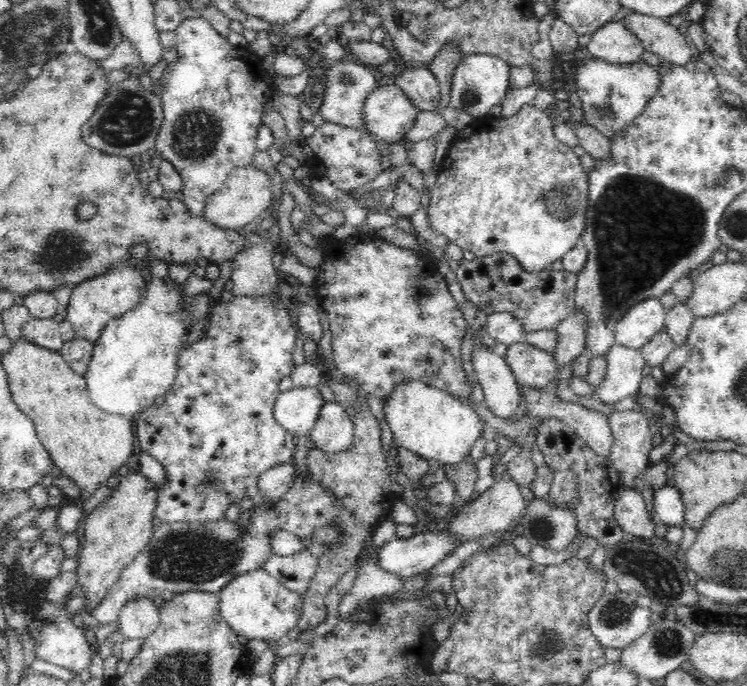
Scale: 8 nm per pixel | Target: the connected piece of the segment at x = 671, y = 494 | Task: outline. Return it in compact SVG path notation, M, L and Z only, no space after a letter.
M666 485L664 488L660 487L654 496L657 521L669 527L680 527L685 520L686 510L678 491Z

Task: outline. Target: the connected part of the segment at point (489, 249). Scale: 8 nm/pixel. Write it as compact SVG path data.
M525 104L520 112L512 118L495 118L492 115L484 115L482 120L476 120L466 128L457 131L450 140L450 148L443 162L438 168L438 178L432 186L429 201L428 213L430 213L430 226L446 235L446 238L458 244L462 249L469 250L475 256L490 256L496 253L511 254L518 264L530 274L545 273L552 269L554 262L562 260L568 253L572 252L578 243L582 241L582 236L586 232L586 222L588 220L587 210L589 204L589 180L588 173L582 168L580 156L574 154L571 146L560 141L556 134L556 126L562 121L558 115L561 112L549 105L546 108L538 108L536 104Z

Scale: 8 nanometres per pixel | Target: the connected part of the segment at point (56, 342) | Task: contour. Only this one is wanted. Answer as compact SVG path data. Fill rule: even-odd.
M32 317L24 324L22 334L22 339L26 342L46 350L56 351L56 353L61 353L60 350L65 343L61 337L60 324L52 318L44 320Z

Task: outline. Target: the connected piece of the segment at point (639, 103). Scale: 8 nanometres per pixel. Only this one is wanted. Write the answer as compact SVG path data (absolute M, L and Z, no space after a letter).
M595 57L585 58L577 66L576 93L580 96L584 121L610 137L630 119L642 112L650 95L658 88L657 69L640 60L633 65L611 65Z

